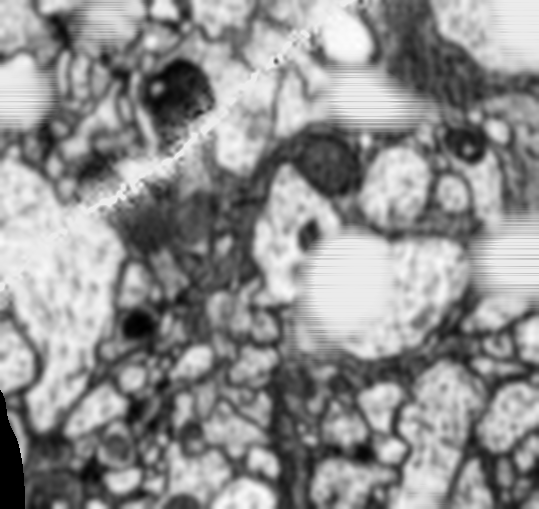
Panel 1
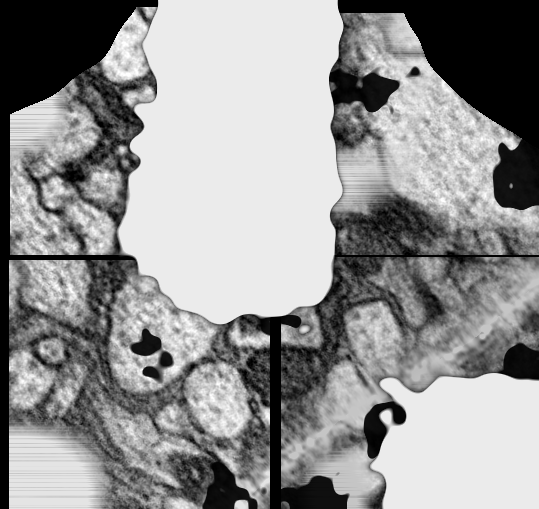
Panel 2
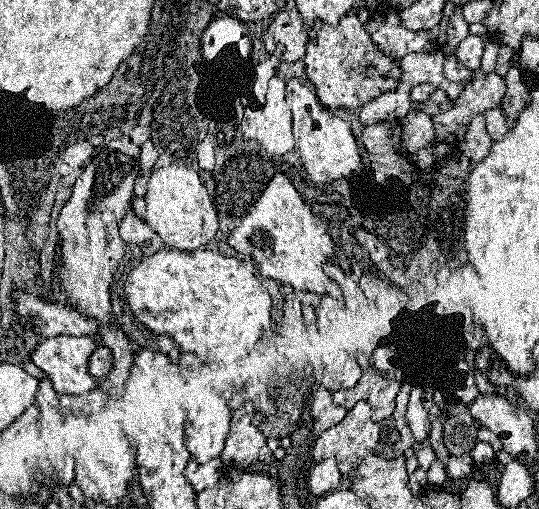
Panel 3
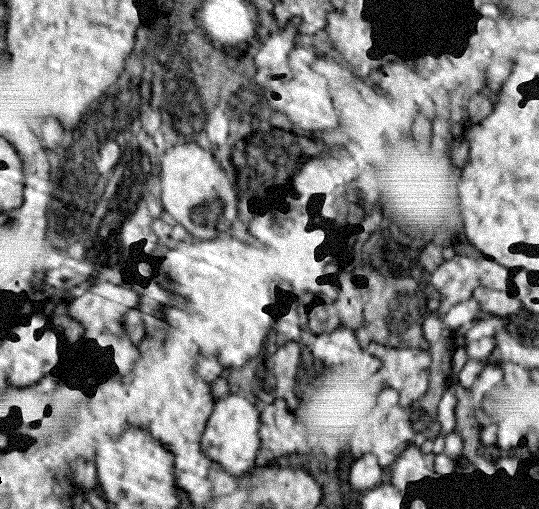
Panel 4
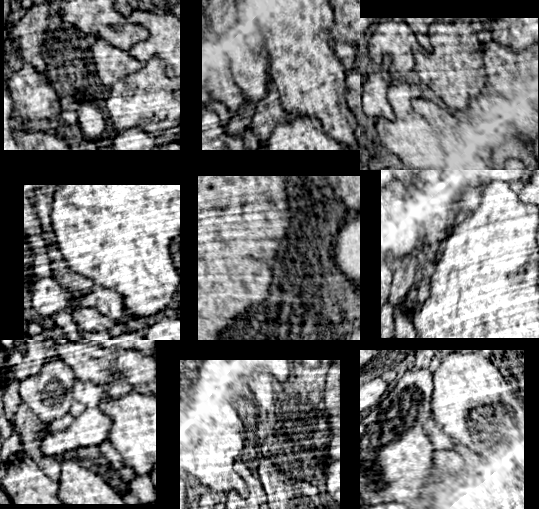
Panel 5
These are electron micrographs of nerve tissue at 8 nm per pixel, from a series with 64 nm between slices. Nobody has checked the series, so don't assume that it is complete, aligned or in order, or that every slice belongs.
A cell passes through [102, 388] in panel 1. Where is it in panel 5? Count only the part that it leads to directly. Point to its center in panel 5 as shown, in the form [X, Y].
[139, 422]

